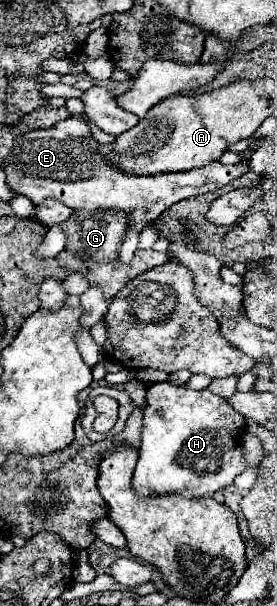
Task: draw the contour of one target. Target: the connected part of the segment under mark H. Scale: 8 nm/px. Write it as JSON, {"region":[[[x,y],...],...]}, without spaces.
{"region":[[[171,382],[153,384],[147,390],[145,418],[143,418],[143,434],[139,446],[139,460],[133,474],[133,488],[143,494],[183,494],[183,496],[211,496],[213,492],[227,488],[233,484],[235,476],[239,476],[247,462],[243,458],[243,434],[245,434],[245,418],[235,412],[225,398],[209,392],[209,390],[189,390],[185,386],[175,386]]]}

